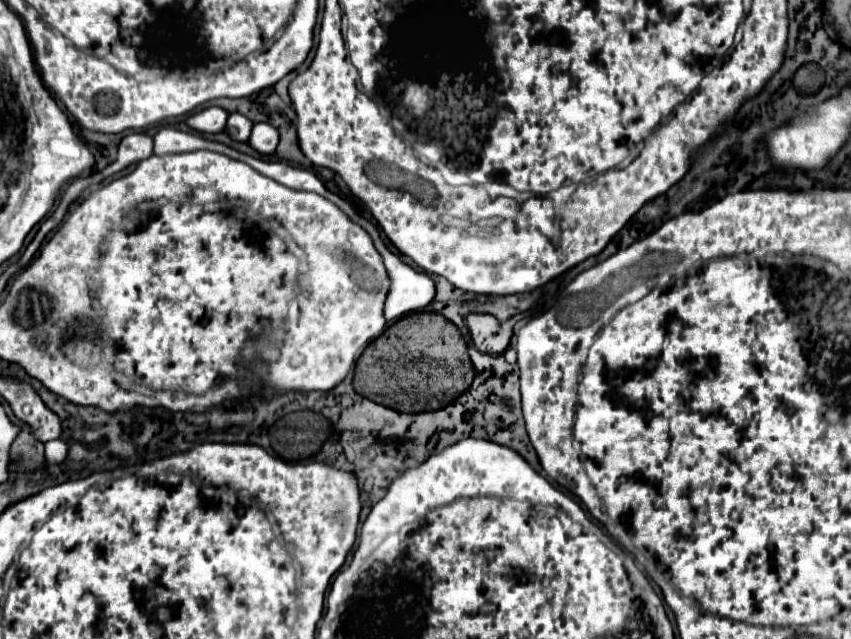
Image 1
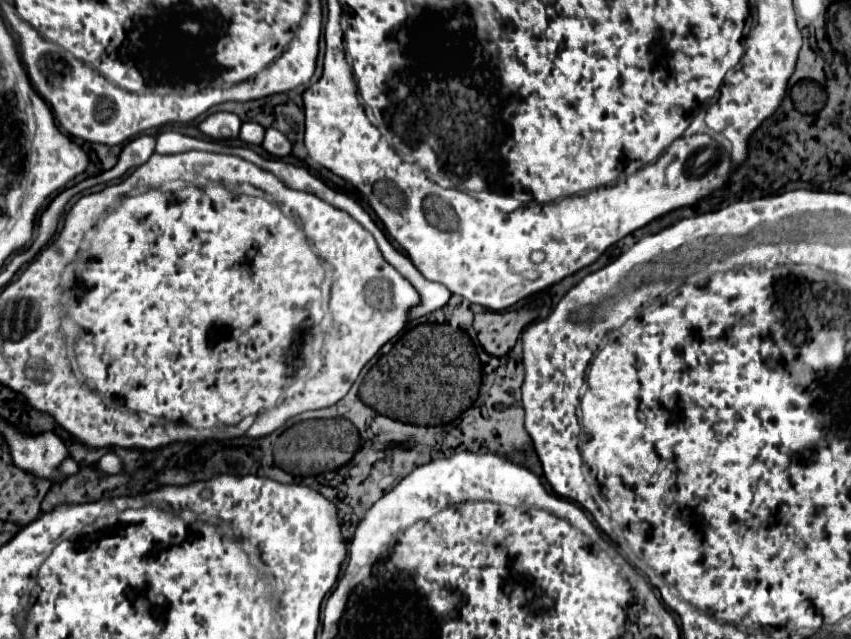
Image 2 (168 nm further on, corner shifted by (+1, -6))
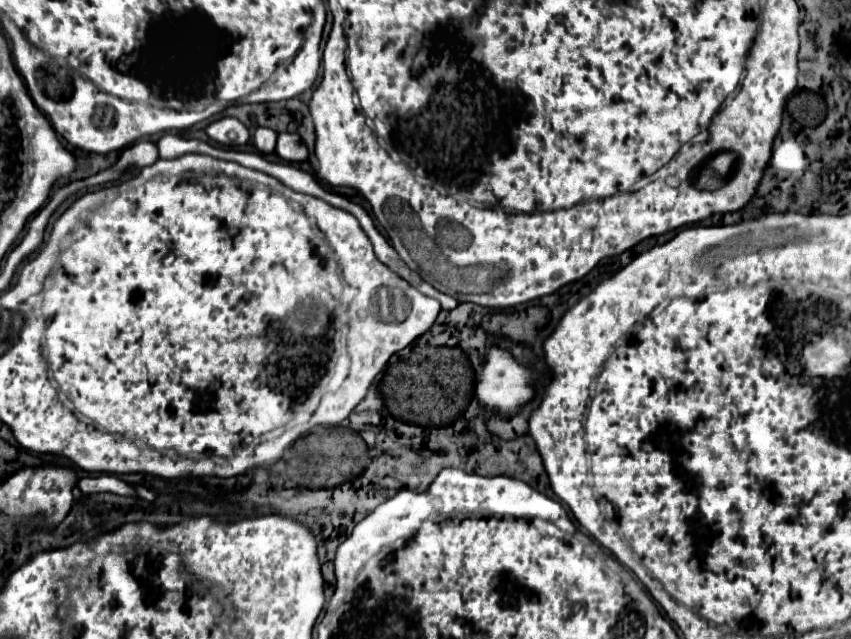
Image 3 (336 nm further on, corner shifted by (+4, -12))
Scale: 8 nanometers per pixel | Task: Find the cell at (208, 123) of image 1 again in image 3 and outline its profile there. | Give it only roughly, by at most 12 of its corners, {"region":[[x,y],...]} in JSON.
{"region":[[220,118],[206,134],[222,146],[248,142],[248,128],[236,118]]}

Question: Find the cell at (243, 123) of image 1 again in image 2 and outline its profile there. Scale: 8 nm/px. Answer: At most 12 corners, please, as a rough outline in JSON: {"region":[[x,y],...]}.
{"region":[[255,122],[241,126],[239,138],[247,144],[261,144],[265,128]]}

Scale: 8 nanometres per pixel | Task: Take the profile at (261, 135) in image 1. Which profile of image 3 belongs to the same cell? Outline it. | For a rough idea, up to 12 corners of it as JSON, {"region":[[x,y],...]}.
{"region":[[282,132],[276,154],[288,162],[306,160],[300,136]]}

